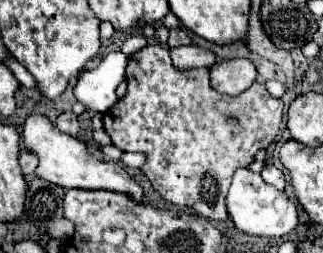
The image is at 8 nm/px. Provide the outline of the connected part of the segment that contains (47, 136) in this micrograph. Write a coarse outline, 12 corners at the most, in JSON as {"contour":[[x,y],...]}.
{"contour":[[31,115],[23,143],[37,175],[63,189],[103,189],[143,201],[123,165],[89,155],[47,117]]}

